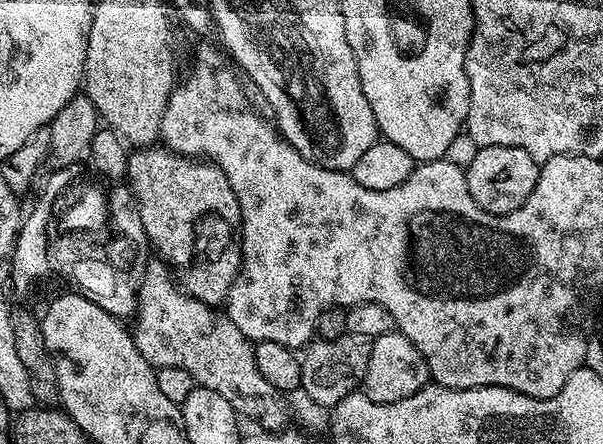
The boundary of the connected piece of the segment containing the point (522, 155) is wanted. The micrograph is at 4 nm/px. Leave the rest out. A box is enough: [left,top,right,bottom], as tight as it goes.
[464,147,540,215]

